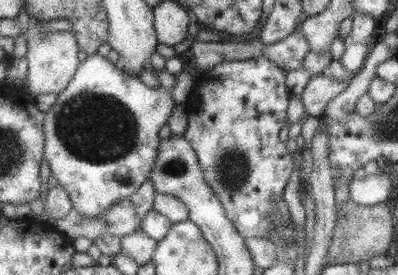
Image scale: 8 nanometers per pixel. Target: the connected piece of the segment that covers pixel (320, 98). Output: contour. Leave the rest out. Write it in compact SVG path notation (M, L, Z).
M326 73L311 76L301 95L301 104L307 116L320 118L324 114L325 105L343 93L347 83L340 82Z

